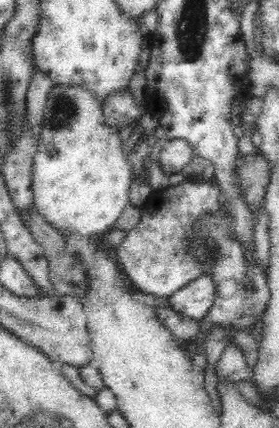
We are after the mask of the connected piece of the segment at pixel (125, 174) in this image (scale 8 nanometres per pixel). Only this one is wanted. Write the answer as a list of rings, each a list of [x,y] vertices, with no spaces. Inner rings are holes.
[[[54,85],[43,111],[41,138],[31,168],[33,204],[65,238],[72,234],[104,237],[129,204],[132,169],[119,132],[103,123],[102,106],[82,87]]]

